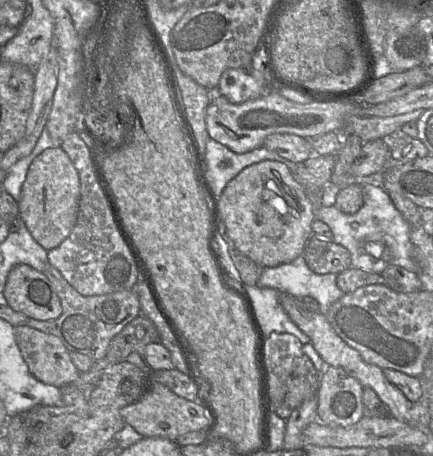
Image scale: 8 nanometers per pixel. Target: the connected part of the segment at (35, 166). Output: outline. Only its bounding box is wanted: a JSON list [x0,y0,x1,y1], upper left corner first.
[18,147,80,251]

